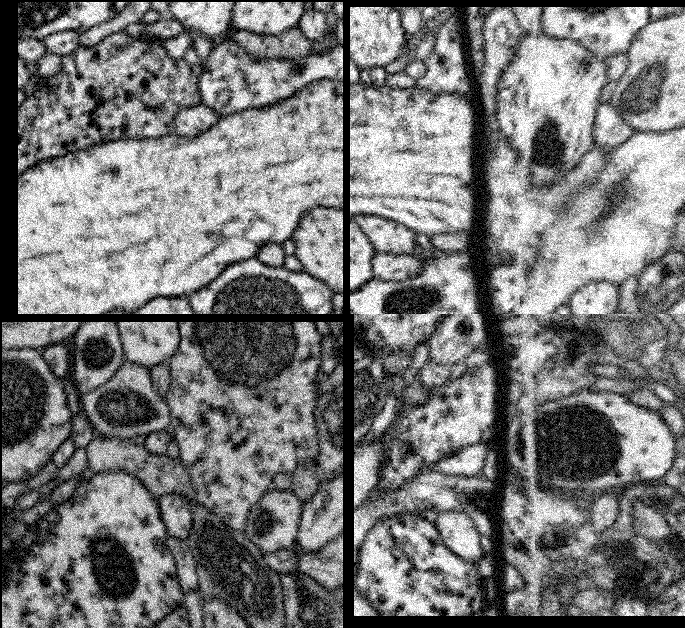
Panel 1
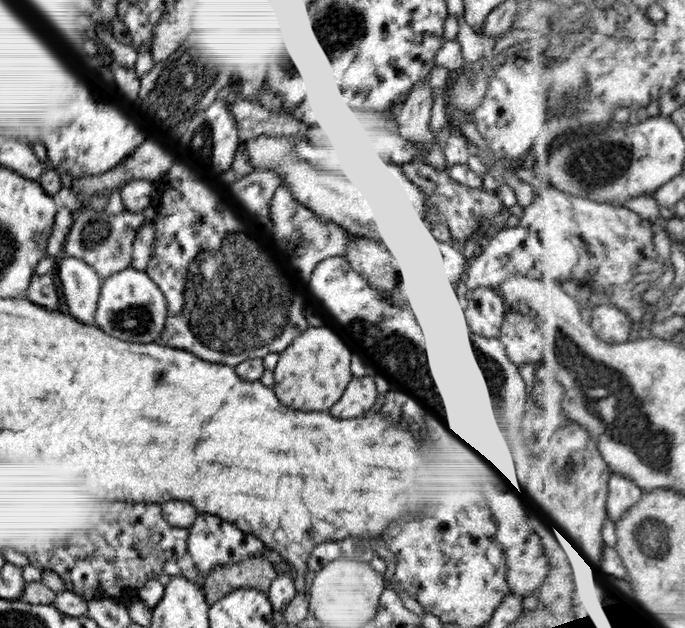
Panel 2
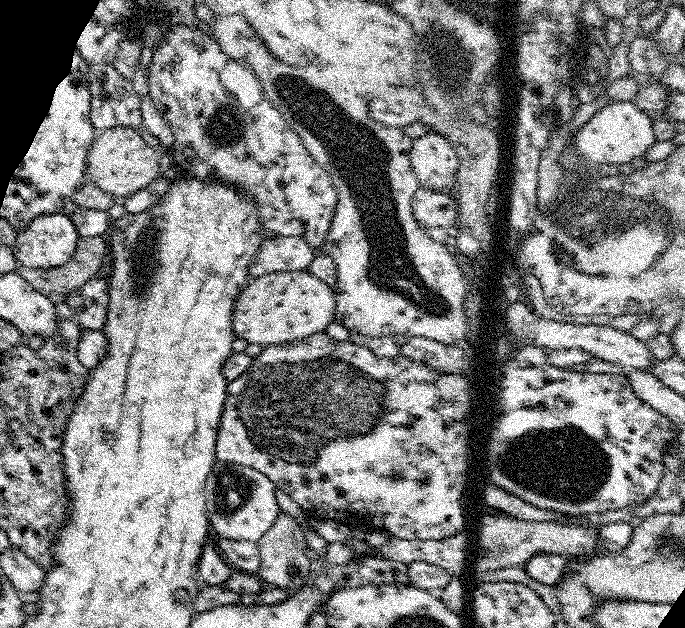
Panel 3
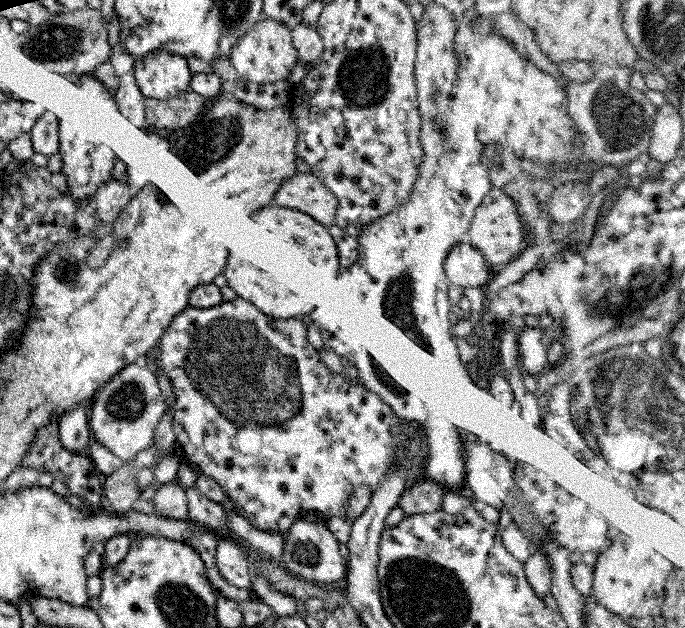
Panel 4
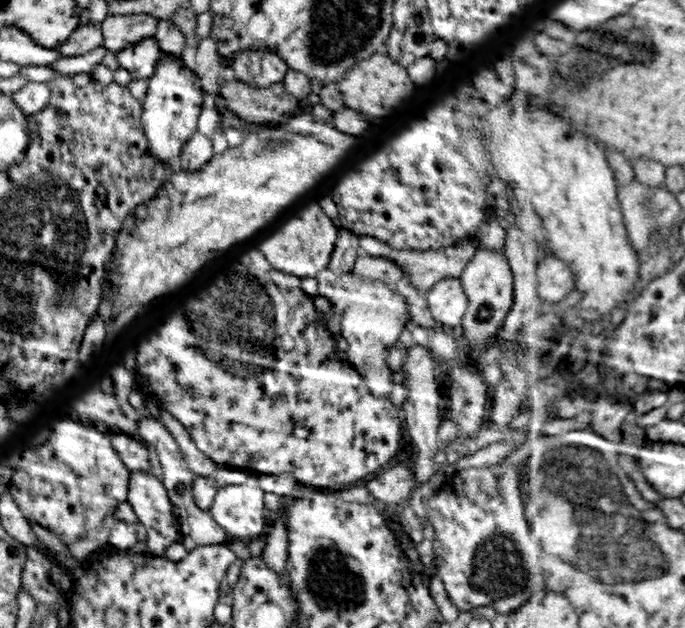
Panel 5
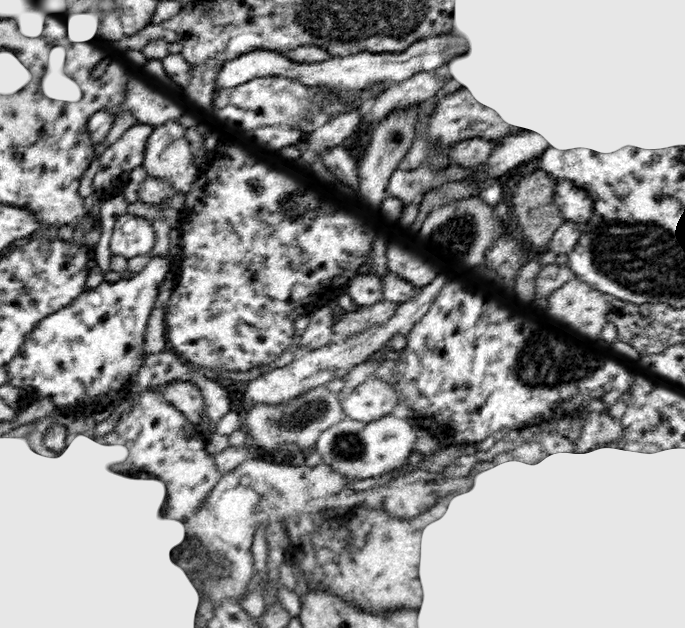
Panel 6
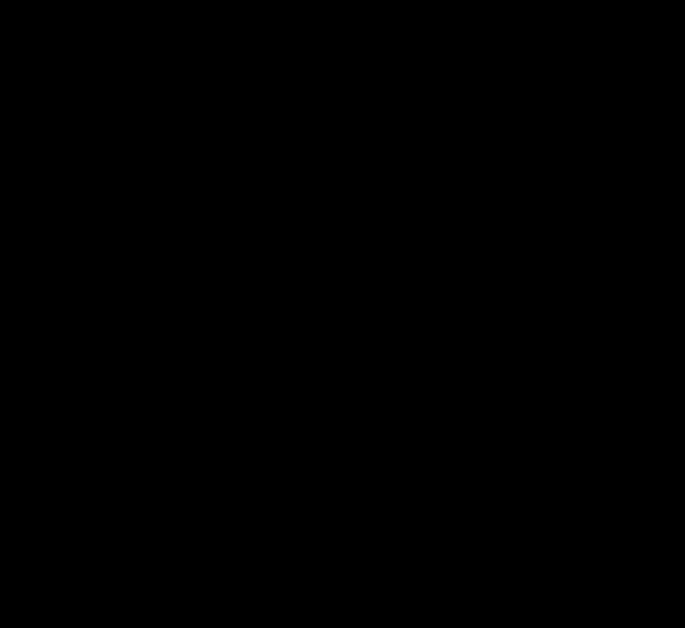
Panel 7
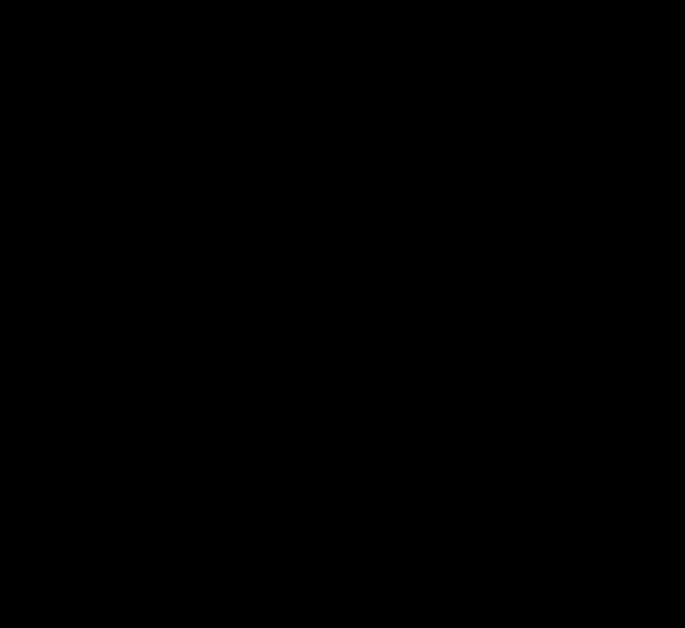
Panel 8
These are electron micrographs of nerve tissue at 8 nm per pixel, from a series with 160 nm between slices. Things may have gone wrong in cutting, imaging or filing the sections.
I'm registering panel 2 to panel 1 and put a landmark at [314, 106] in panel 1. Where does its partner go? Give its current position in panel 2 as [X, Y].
[285, 520]

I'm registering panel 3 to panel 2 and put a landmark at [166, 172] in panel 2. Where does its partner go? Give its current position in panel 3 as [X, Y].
[379, 536]

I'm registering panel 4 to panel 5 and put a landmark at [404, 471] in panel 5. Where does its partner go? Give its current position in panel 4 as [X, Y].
[453, 469]

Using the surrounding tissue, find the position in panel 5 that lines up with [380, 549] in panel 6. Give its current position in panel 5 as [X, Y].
[587, 313]

